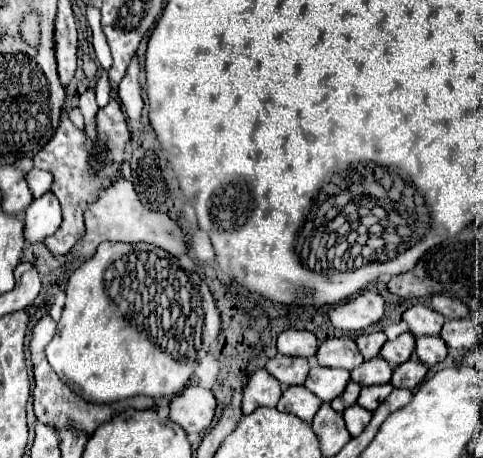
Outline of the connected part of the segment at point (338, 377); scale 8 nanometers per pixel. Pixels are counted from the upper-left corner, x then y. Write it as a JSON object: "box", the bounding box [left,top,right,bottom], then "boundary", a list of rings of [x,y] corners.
{"box":[304,365,350,401],"boundary":[[[312,365],[304,387],[312,391],[316,397],[320,397],[322,401],[332,401],[344,391],[348,381],[350,381],[350,373],[346,369],[330,369],[330,367]]]}

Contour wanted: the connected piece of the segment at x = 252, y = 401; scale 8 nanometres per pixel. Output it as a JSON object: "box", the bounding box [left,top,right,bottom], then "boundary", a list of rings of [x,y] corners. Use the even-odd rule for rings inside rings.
{"box":[242,369,282,415],"boundary":[[[258,369],[246,389],[244,389],[244,397],[242,397],[242,413],[250,415],[254,409],[258,407],[276,407],[278,399],[282,395],[282,385],[278,383],[278,379],[274,379],[270,373],[266,373],[266,369]]]}

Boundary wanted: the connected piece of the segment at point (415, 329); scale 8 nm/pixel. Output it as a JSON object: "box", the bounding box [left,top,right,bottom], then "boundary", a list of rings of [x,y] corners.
{"box":[404,305,444,337],"boundary":[[[412,305],[404,317],[408,323],[408,329],[414,337],[422,337],[422,335],[440,335],[440,329],[444,325],[444,317],[440,313],[434,313],[434,309],[430,309],[428,305]]]}

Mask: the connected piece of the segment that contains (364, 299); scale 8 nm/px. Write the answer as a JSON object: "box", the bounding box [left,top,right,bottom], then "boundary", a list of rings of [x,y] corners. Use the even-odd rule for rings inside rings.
{"box":[330,291,384,331],"boundary":[[[364,291],[354,301],[336,305],[330,311],[330,321],[342,331],[362,331],[384,315],[384,299],[376,291]]]}

